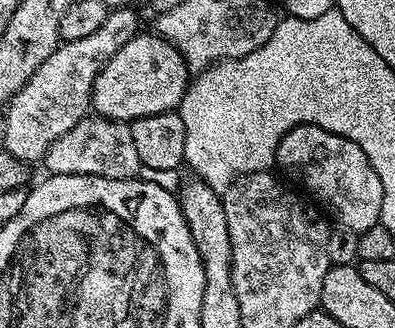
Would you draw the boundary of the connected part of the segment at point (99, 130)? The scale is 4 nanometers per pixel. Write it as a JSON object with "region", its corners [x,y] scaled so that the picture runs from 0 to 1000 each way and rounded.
{"region":[[[220,354],[152,421],[132,451],[122,451],[111,485],[114,527],[152,537],[253,537],[256,543],[334,543],[352,527],[359,491],[344,476],[344,439],[334,430],[334,402],[314,372],[286,372],[281,360]]]}

